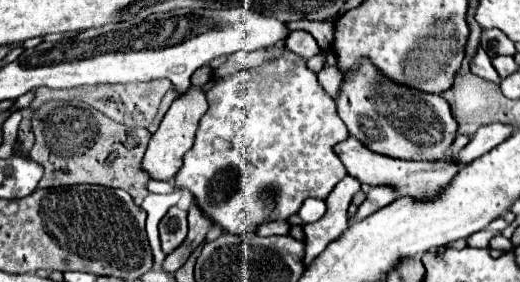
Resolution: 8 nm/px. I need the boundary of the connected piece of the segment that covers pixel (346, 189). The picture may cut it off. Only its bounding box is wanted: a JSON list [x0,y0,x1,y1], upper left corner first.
[305,176,361,266]

